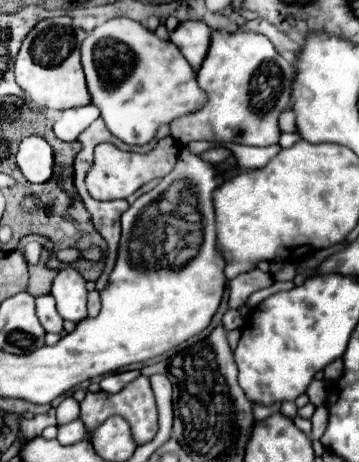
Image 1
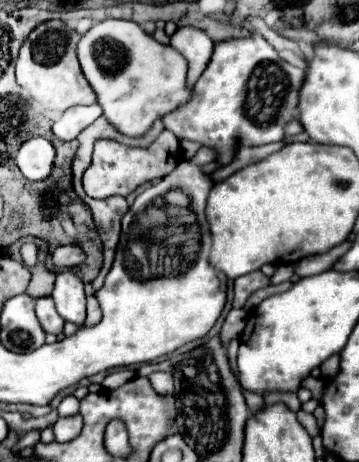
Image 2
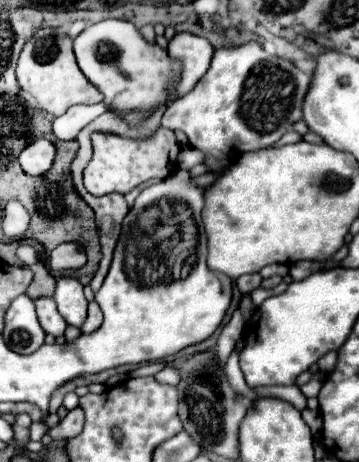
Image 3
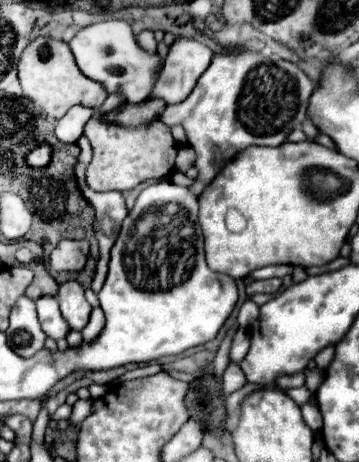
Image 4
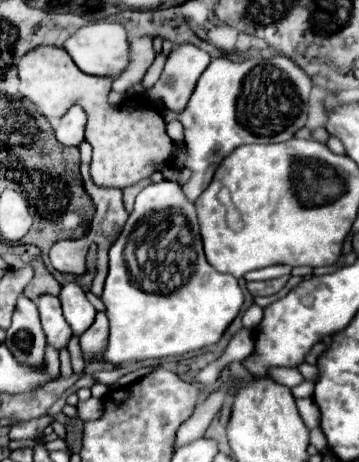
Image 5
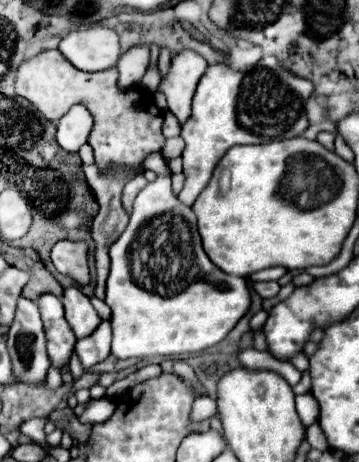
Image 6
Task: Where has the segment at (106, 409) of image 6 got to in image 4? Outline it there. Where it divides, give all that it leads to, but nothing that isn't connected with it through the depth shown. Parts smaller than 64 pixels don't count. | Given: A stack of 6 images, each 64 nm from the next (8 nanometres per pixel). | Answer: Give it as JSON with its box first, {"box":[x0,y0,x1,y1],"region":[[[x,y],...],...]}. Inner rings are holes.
{"box":[70,399,92,426],"region":[[[79,399],[72,407],[72,416],[70,416],[70,426],[80,426],[80,422],[83,422],[92,410],[92,401],[90,399]]]}

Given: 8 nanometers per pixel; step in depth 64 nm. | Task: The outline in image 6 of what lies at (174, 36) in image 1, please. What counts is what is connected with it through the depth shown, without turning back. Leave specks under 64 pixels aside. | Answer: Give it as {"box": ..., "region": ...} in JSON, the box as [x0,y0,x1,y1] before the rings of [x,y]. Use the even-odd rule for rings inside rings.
{"box":[156,50,208,124],"region":[[[182,50],[172,56],[168,74],[160,80],[156,88],[166,96],[168,110],[178,118],[180,124],[184,124],[184,120],[190,114],[194,90],[198,86],[198,80],[206,72],[206,68],[208,62],[202,54],[194,50]]]}

